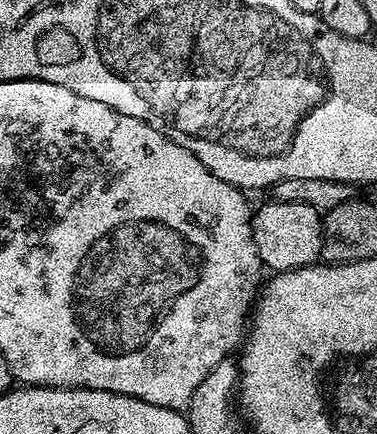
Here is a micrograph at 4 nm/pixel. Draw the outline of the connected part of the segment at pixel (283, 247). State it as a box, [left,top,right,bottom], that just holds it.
[252,198,324,273]

